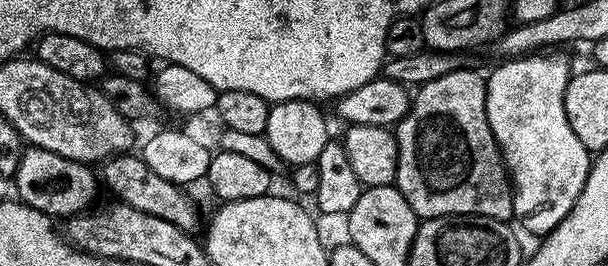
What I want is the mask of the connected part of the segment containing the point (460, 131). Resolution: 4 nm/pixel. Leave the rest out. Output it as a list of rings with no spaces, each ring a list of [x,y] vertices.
[[[457,68],[416,89],[409,112],[395,126],[395,186],[421,218],[486,216],[509,222],[514,219],[513,189],[487,122],[486,77],[469,68]]]

